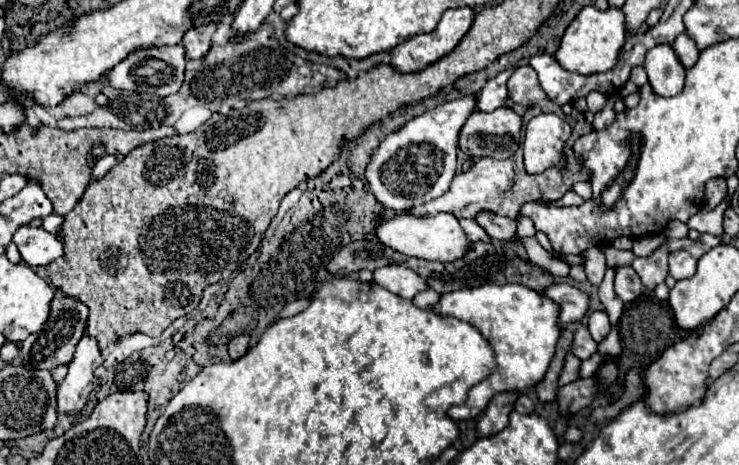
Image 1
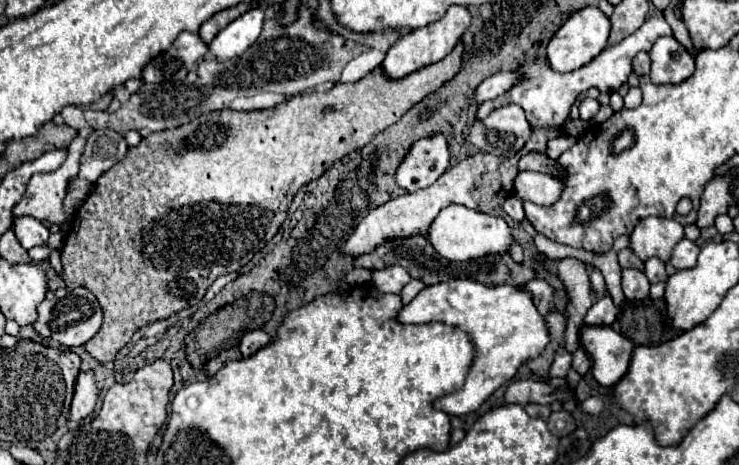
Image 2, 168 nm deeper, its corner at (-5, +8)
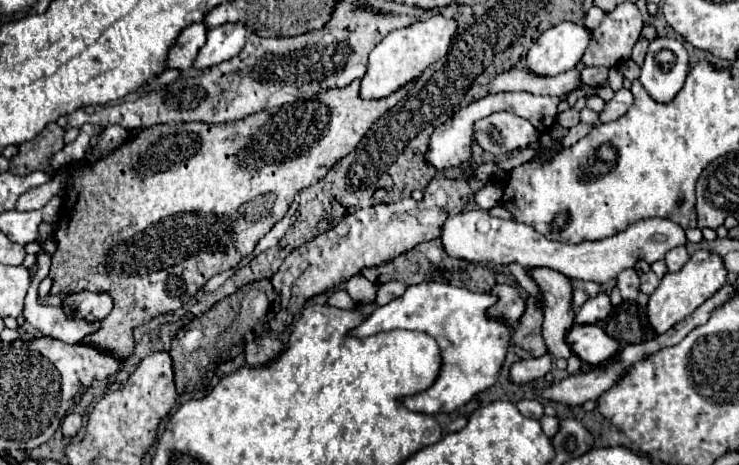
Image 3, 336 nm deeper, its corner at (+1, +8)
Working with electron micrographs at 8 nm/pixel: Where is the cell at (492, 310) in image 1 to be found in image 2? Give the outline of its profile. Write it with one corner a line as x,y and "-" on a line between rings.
454,279
424,287
408,305
404,305
396,321
400,323
446,323
460,327
474,343
474,361
462,389
438,397
432,405
448,415
466,415
476,411
498,387
508,383
522,361
538,357
548,345
548,329
544,317
536,311
532,295
512,285
486,287
472,279

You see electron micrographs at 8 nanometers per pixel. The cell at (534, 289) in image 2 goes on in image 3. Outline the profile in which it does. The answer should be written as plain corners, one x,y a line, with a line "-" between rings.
496,285
492,293
498,297
498,303
490,309
490,315
500,317
514,327
516,319
520,319
526,311
526,301
522,299
514,285

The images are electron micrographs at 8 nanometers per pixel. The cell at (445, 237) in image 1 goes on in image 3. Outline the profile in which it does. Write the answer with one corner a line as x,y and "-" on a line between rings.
484,209
462,211
454,217
448,217
442,225
440,239
444,251
454,259
464,259
472,263
496,263
496,265
508,265
516,261
526,269
548,267
568,275
570,279
596,281
596,283
612,281
620,271
634,267
638,259
644,259
646,263
654,263
664,259
666,251
678,245
686,245
684,229
678,223
660,217
642,219
630,225
628,229
612,237
606,237
602,241
582,241
578,245
568,245
568,243
550,241
544,235
536,233
532,227
526,227
524,223
492,217

